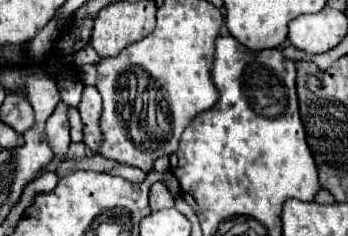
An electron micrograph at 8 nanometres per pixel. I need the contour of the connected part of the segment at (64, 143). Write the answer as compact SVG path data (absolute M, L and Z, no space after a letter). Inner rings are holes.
M60 102L52 116L46 120L46 138L56 158L64 158L70 146L70 134L68 134L68 116L64 112L68 108L66 102Z

